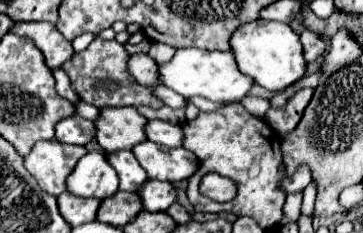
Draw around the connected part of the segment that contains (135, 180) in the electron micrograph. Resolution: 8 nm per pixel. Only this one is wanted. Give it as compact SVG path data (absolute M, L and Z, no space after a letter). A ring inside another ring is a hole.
M120 150L120 154L108 154L108 160L120 176L120 190L136 192L148 180L146 170L138 164L138 160L134 158L132 152Z

